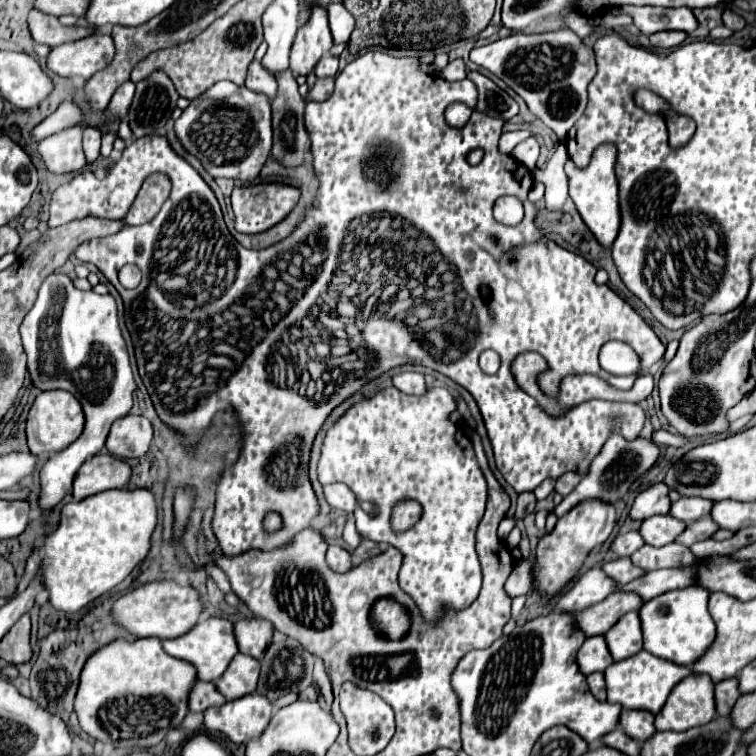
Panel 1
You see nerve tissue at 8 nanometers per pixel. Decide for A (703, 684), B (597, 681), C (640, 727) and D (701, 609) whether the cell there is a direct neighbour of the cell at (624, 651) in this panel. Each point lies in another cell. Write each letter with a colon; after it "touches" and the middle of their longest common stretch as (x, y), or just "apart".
A: apart
B: apart
C: apart
D: touches (641, 630)

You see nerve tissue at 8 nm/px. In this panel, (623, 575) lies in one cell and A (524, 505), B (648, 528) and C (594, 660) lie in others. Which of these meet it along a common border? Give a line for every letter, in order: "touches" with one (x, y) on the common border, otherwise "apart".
A: apart
B: apart
C: apart

